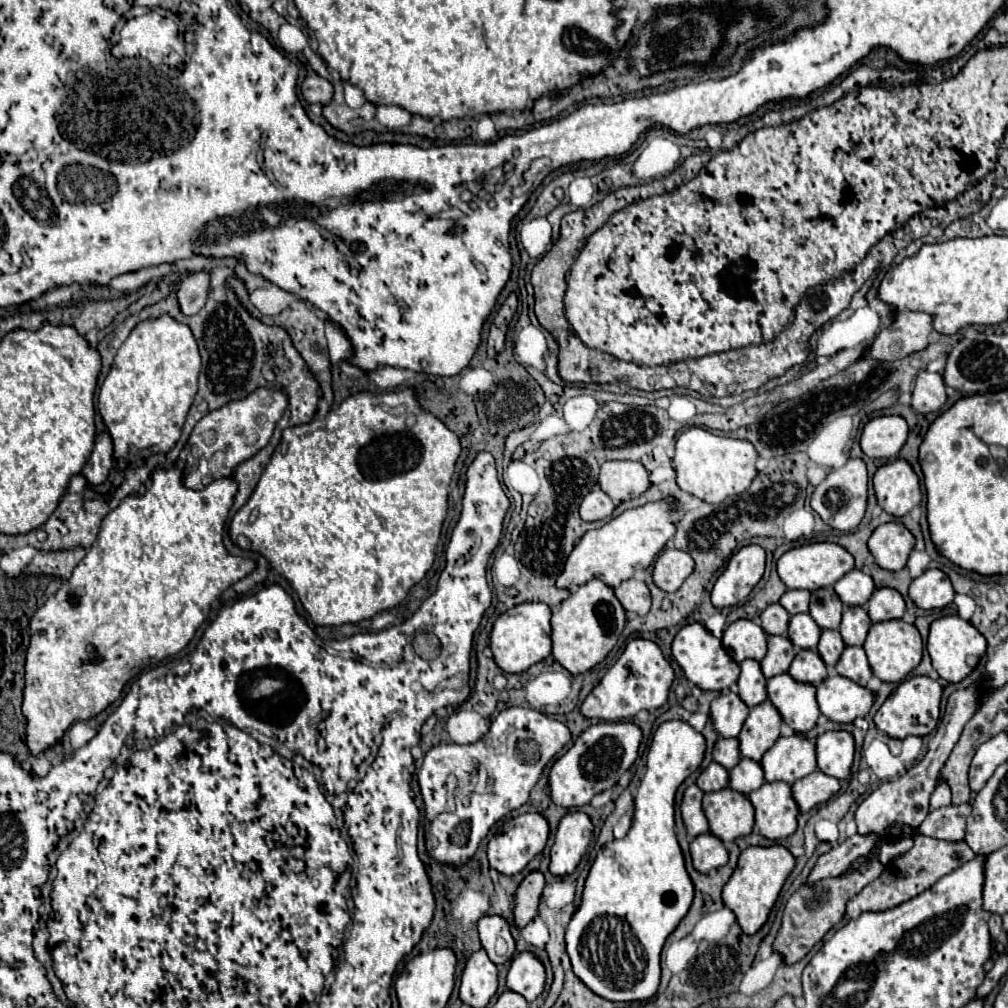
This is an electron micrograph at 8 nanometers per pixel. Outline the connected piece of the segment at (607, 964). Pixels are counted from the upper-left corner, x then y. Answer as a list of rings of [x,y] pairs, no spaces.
[[[666,721],[662,723],[654,737],[652,737],[652,745],[650,745],[650,751],[648,751],[648,759],[646,759],[646,773],[640,781],[640,787],[638,787],[638,793],[634,797],[634,815],[632,815],[632,827],[630,831],[626,833],[624,839],[618,839],[612,843],[612,847],[602,847],[596,855],[596,861],[592,863],[592,869],[586,877],[586,885],[584,885],[584,891],[582,891],[582,901],[580,905],[576,907],[568,927],[566,927],[566,949],[568,949],[568,955],[570,955],[570,961],[572,961],[572,967],[574,967],[574,973],[576,977],[596,995],[608,999],[608,1001],[646,1001],[650,997],[654,997],[654,993],[658,991],[658,983],[660,983],[660,951],[664,947],[664,941],[666,937],[678,927],[678,923],[684,919],[684,915],[688,913],[690,905],[692,905],[692,897],[694,897],[694,885],[686,873],[686,867],[684,867],[684,857],[682,857],[682,851],[680,851],[680,845],[676,841],[676,833],[674,833],[674,795],[676,795],[676,789],[680,787],[680,783],[690,775],[694,773],[702,759],[704,759],[704,749],[706,749],[706,741],[702,737],[702,733],[694,731],[686,721]]]

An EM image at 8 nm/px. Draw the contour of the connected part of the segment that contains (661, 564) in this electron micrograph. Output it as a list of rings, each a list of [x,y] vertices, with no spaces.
[[[668,547],[654,563],[654,583],[664,591],[676,591],[694,571],[694,559],[688,551]]]

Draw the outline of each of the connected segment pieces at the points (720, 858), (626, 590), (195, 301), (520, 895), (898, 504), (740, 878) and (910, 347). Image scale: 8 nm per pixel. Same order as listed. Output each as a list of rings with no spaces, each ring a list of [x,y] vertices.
[[[710,833],[692,839],[690,855],[692,855],[692,865],[698,873],[710,873],[712,869],[724,867],[728,863],[728,851],[724,843],[720,839],[714,839],[714,835]]]
[[[638,579],[622,581],[622,585],[616,587],[614,593],[618,595],[618,599],[622,601],[628,613],[646,615],[650,611],[652,599],[650,599],[650,589],[644,581],[638,581]]]
[[[200,271],[186,277],[178,287],[178,301],[180,301],[182,313],[196,315],[204,307],[208,293],[210,293],[210,273]]]
[[[532,871],[516,891],[516,907],[514,907],[514,925],[518,929],[526,927],[538,915],[538,903],[544,889],[544,877],[540,871]]]
[[[896,459],[878,467],[872,483],[878,505],[894,517],[910,513],[922,499],[918,477],[904,459]]]
[[[782,845],[746,847],[742,851],[738,859],[738,867],[734,869],[732,877],[722,889],[722,899],[724,899],[724,905],[736,915],[736,921],[746,935],[754,935],[768,921],[768,915],[780,895],[780,889],[788,879],[788,875],[792,873],[794,865],[796,865],[796,859]]]
[[[900,311],[896,321],[882,329],[872,343],[868,357],[872,359],[902,359],[914,351],[928,347],[928,335],[934,331],[934,317],[928,313]]]

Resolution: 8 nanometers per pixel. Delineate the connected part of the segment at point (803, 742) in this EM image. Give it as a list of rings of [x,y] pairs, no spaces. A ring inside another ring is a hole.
[[[796,733],[790,737],[780,737],[764,753],[760,765],[764,769],[764,777],[768,783],[784,781],[792,785],[794,781],[818,769],[814,759],[814,743]]]

